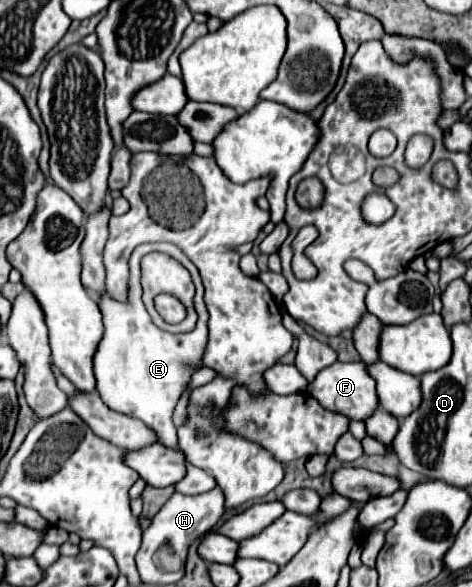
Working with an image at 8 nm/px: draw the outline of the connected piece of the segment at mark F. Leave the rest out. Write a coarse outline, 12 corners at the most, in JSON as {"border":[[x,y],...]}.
{"border":[[336,361],[308,393],[366,421],[380,405],[364,361]]}

